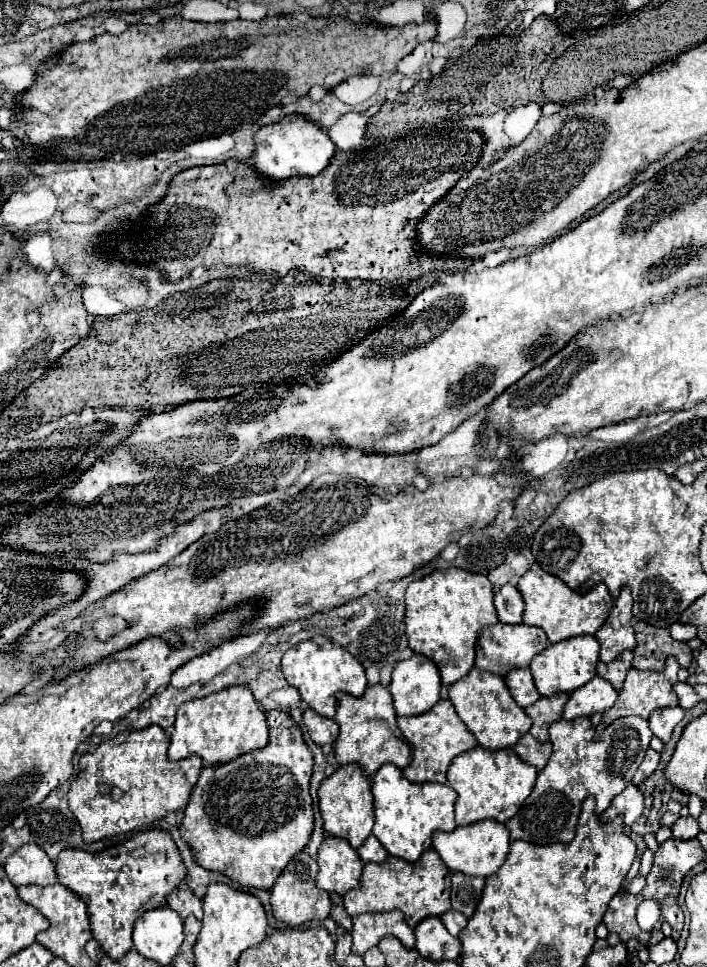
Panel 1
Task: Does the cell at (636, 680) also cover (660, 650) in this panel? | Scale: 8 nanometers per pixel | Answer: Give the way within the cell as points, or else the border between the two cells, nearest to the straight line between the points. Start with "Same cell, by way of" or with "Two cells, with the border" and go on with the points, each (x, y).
Two cells, with the border (632, 666), (635, 669), (638, 669), (639, 671), (659, 672), (664, 669), (667, 657), (674, 657), (677, 658), (680, 667)

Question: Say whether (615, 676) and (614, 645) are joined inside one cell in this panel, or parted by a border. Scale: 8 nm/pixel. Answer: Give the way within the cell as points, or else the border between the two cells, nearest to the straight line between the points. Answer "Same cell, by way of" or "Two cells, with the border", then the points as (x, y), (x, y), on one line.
Two cells, with the border (600, 660), (603, 661), (603, 663), (610, 663), (611, 661), (614, 661), (619, 655), (622, 655), (623, 651), (633, 650)

